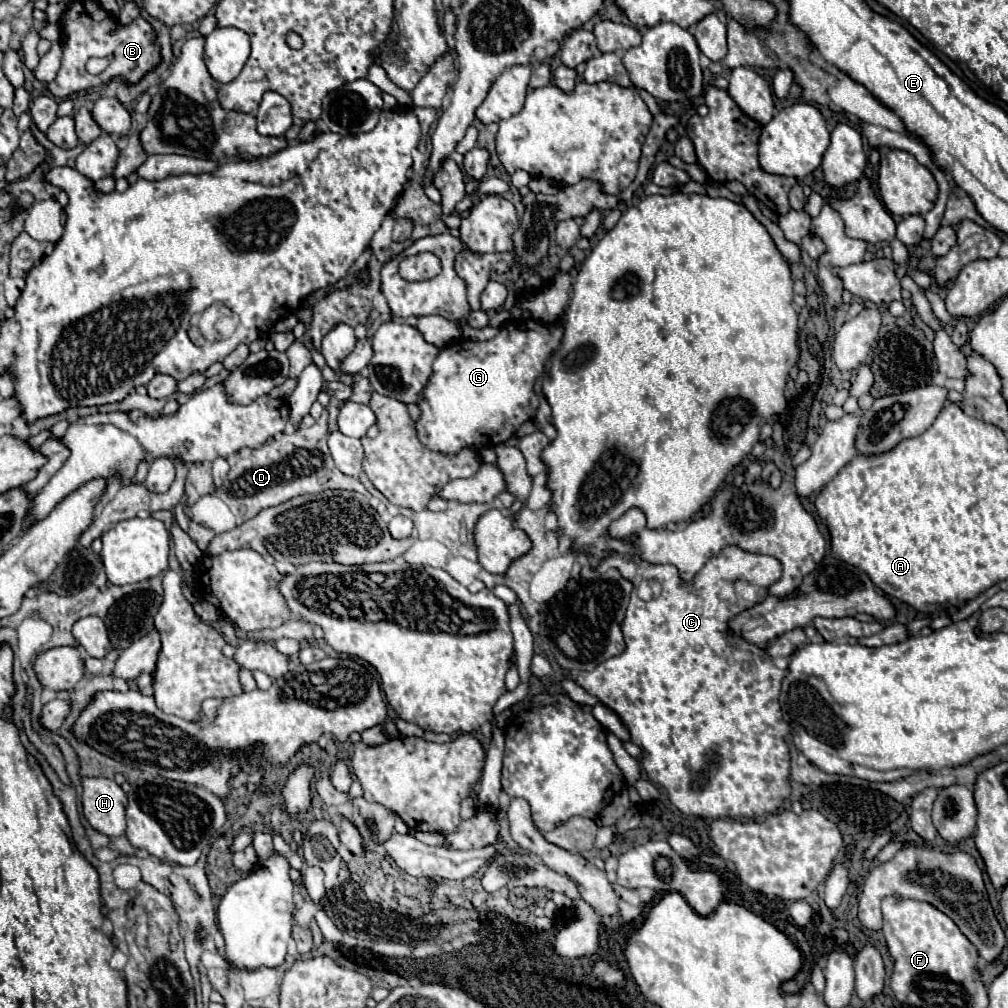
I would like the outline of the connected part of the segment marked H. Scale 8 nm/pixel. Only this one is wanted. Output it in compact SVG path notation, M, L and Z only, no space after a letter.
M83 778L83 814L89 824L107 836L125 834L127 794L109 778Z

